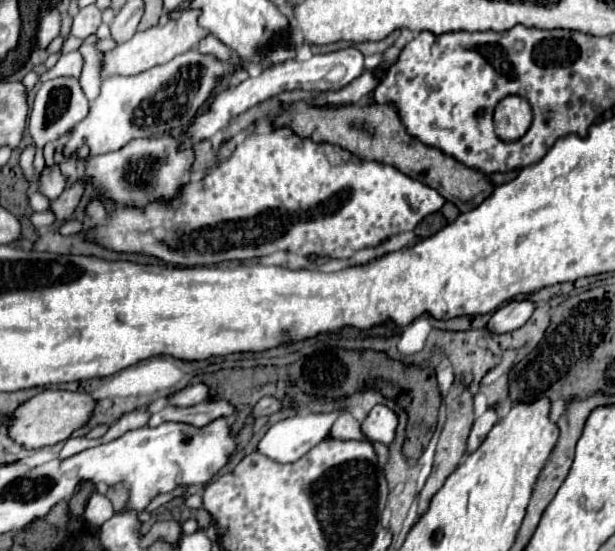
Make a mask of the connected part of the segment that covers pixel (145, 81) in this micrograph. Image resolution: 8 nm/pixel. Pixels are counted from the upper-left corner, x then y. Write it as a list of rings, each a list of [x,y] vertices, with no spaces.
[[[190,50],[136,76],[106,78],[100,96],[90,106],[90,114],[72,130],[70,140],[64,144],[62,156],[76,160],[82,168],[88,160],[76,156],[82,146],[90,148],[90,156],[98,156],[124,148],[132,138],[154,138],[170,130],[182,130],[208,100],[216,80],[222,78],[224,72],[226,66],[216,56]]]

